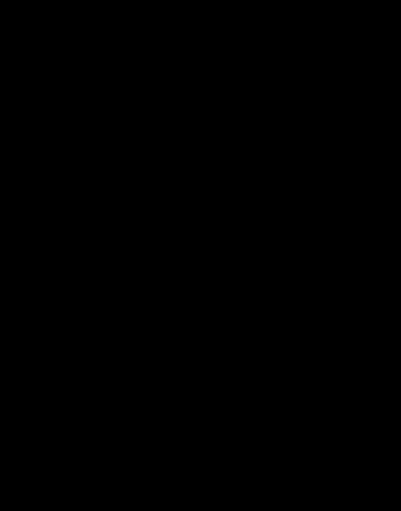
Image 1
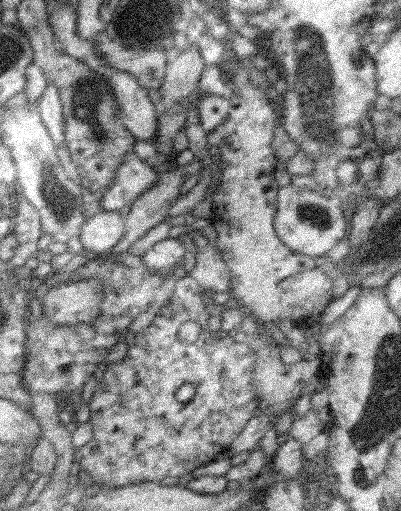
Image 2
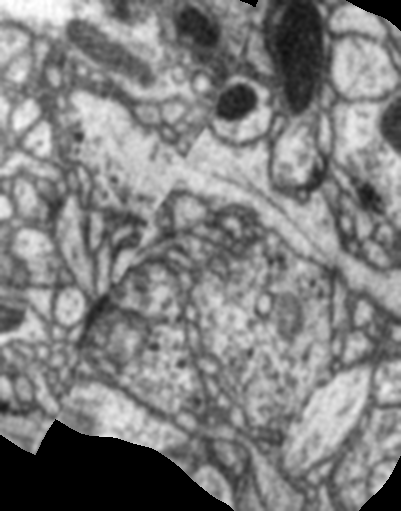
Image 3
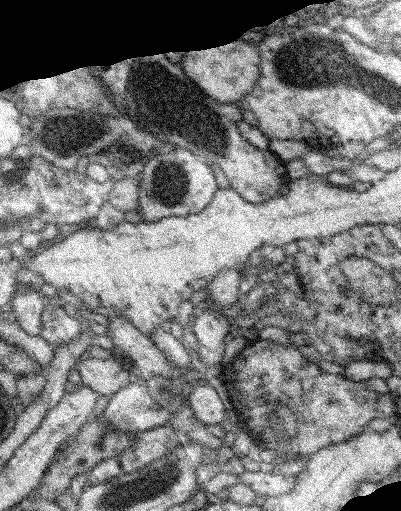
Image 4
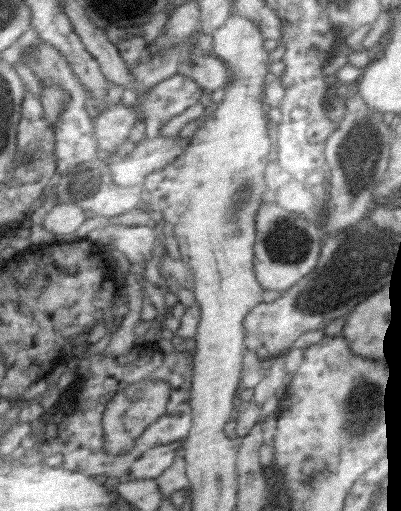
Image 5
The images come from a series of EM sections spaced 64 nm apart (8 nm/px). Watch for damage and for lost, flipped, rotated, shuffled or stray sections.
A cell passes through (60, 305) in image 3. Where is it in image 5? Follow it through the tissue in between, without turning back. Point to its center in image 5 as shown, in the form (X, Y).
(65, 219)

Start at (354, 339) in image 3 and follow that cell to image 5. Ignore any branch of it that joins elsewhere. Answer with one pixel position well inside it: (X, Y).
(144, 496)

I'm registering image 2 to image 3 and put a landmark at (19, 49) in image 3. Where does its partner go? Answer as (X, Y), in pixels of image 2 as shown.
(262, 5)

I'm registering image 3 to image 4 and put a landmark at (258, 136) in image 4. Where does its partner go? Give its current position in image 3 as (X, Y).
(329, 138)

